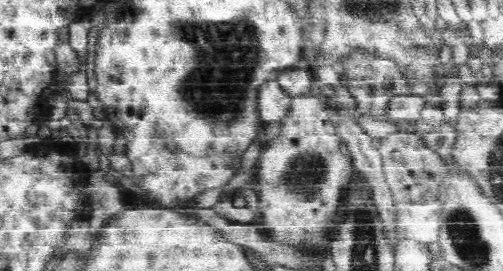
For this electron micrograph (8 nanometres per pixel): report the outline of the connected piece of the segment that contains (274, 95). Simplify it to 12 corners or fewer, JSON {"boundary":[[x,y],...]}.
{"boundary":[[277,79],[260,89],[261,118],[281,120],[294,97]]}

